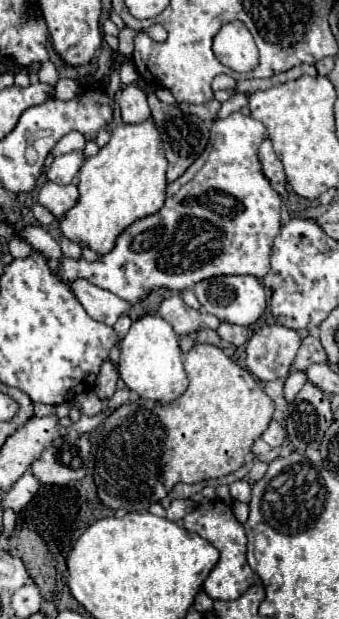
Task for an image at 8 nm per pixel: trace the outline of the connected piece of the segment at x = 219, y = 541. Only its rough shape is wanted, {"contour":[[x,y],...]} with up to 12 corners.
{"contour":[[214,499],[182,519],[220,561],[204,581],[212,599],[238,599],[258,575],[246,563],[246,531]]}

